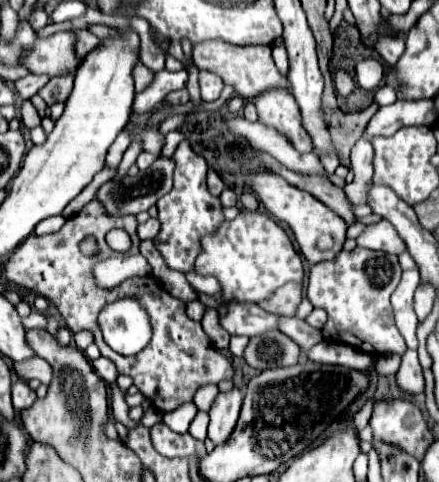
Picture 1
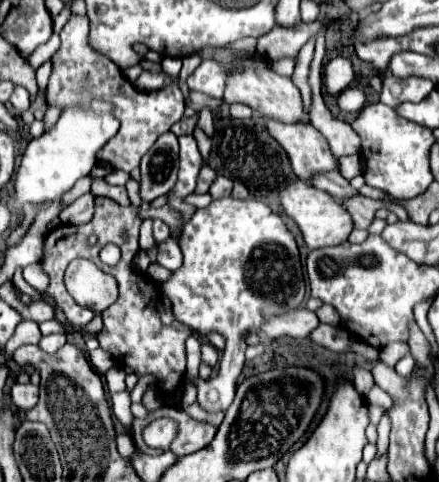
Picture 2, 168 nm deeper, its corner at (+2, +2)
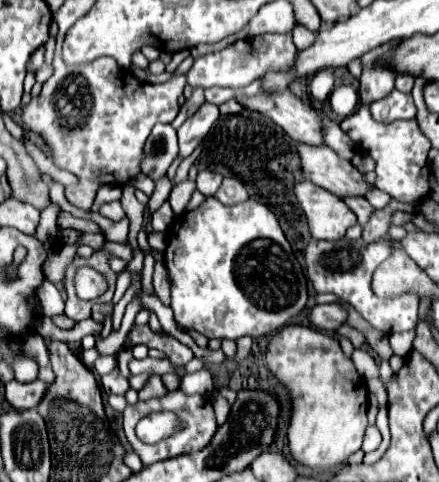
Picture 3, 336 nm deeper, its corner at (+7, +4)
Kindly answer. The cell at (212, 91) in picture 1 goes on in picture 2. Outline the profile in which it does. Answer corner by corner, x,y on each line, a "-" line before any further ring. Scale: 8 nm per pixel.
205,59
187,79
187,85
191,91
201,91
211,97
221,99
223,89
225,89
225,79
227,79
227,69
221,61
215,59

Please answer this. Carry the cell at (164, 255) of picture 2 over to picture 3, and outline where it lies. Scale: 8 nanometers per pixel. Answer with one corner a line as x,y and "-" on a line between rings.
148,233
148,243
158,253
166,251
166,235
164,233

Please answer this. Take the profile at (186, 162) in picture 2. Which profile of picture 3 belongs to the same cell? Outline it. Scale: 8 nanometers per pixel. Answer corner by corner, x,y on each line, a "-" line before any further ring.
204,103
190,119
184,121
184,125
177,130
180,141
180,161
184,161
206,137
214,121
218,119
218,107
212,103

